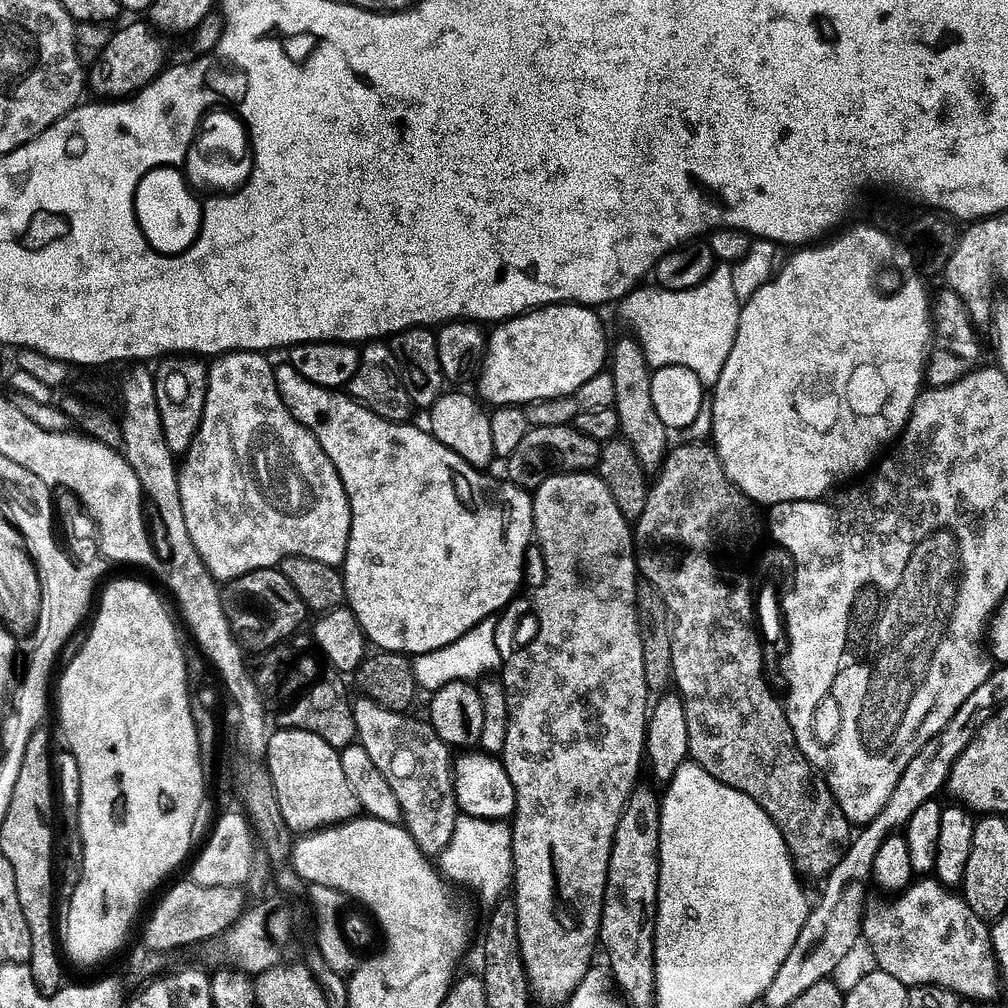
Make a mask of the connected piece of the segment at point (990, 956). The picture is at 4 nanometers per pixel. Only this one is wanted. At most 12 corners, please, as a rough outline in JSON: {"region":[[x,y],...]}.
{"region":[[938,880],[871,899],[875,967],[990,1002],[994,938]]}

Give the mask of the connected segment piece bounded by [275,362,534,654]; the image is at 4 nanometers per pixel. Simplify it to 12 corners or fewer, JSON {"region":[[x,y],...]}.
{"region":[[275,369],[352,502],[350,611],[439,653],[518,596],[533,497]]}

